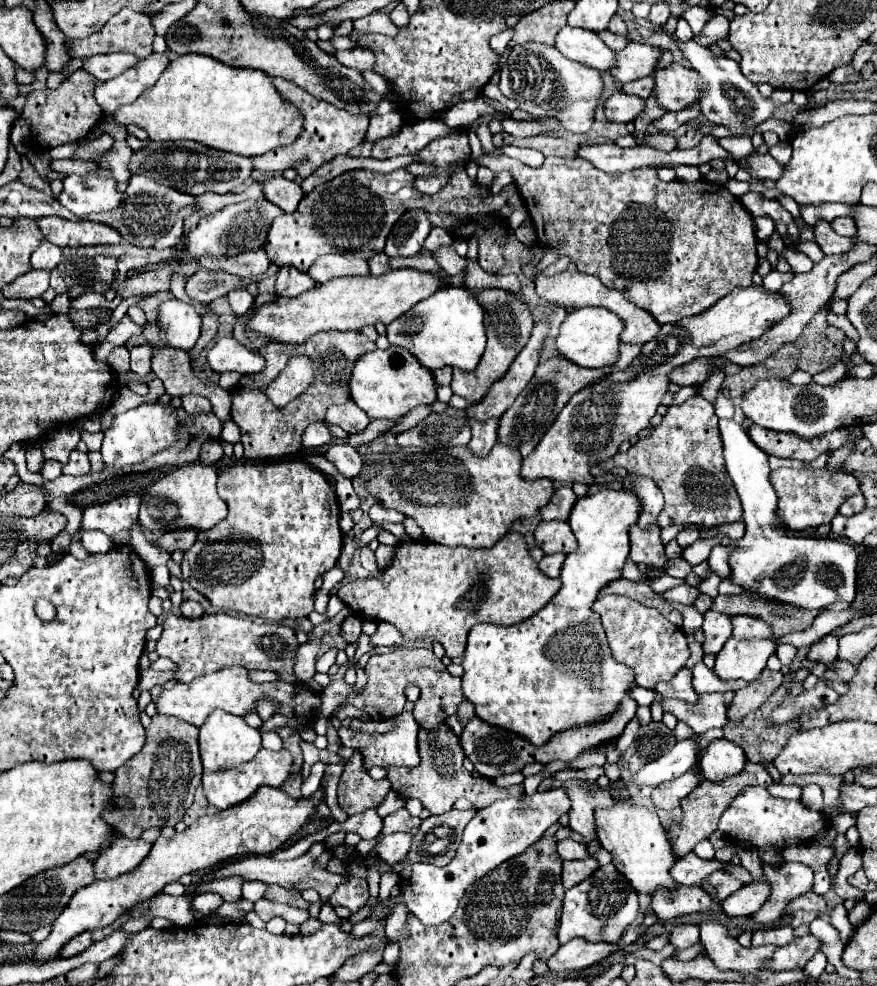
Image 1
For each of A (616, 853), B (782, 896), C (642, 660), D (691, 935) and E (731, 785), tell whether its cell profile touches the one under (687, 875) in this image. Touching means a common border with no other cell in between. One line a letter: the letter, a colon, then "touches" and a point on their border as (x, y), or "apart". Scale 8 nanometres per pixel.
A: touches (673, 876)
B: apart
C: apart
D: apart
E: touches (686, 854)

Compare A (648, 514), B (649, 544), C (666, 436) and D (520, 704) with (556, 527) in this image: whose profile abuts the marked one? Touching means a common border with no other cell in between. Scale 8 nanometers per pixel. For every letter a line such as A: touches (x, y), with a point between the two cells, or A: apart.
A: apart
B: apart
C: apart
D: touches (574, 537)

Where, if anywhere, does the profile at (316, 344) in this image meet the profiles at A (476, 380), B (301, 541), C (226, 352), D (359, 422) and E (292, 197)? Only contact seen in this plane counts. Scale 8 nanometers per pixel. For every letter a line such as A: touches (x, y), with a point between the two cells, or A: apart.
A: apart
B: touches (282, 457)
C: touches (264, 366)
D: touches (335, 404)
E: apart

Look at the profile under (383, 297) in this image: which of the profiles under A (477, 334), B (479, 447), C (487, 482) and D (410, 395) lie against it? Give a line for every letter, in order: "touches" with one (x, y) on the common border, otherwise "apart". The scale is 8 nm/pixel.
A: touches (416, 303)
B: apart
C: apart
D: apart

